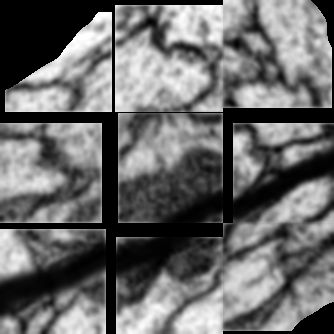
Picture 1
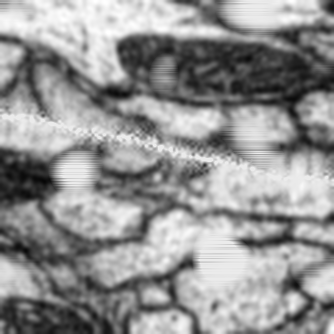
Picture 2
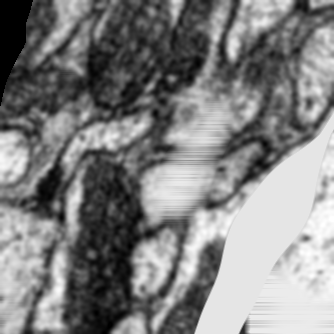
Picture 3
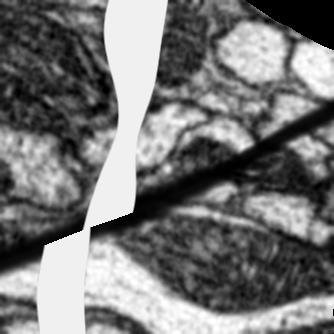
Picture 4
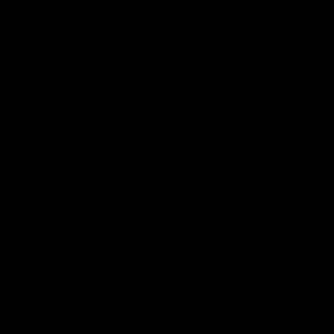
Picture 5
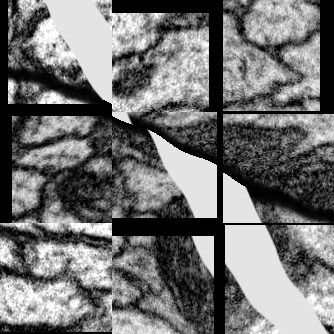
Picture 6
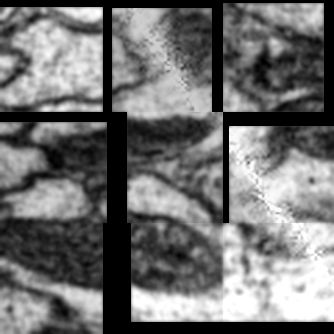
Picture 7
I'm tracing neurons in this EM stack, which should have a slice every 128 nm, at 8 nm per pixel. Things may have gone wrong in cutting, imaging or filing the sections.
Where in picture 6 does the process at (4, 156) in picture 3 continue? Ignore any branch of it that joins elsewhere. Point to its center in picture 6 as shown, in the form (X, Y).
(274, 16)

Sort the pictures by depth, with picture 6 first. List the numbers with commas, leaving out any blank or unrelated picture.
6, 1, 2, 7, 4, 3

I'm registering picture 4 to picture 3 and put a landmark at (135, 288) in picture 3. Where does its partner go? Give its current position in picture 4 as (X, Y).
(259, 194)

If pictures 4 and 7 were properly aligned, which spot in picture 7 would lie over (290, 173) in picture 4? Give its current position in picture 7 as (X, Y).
(29, 157)

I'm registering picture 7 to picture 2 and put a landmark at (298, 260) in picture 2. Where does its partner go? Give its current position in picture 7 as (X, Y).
(45, 87)

